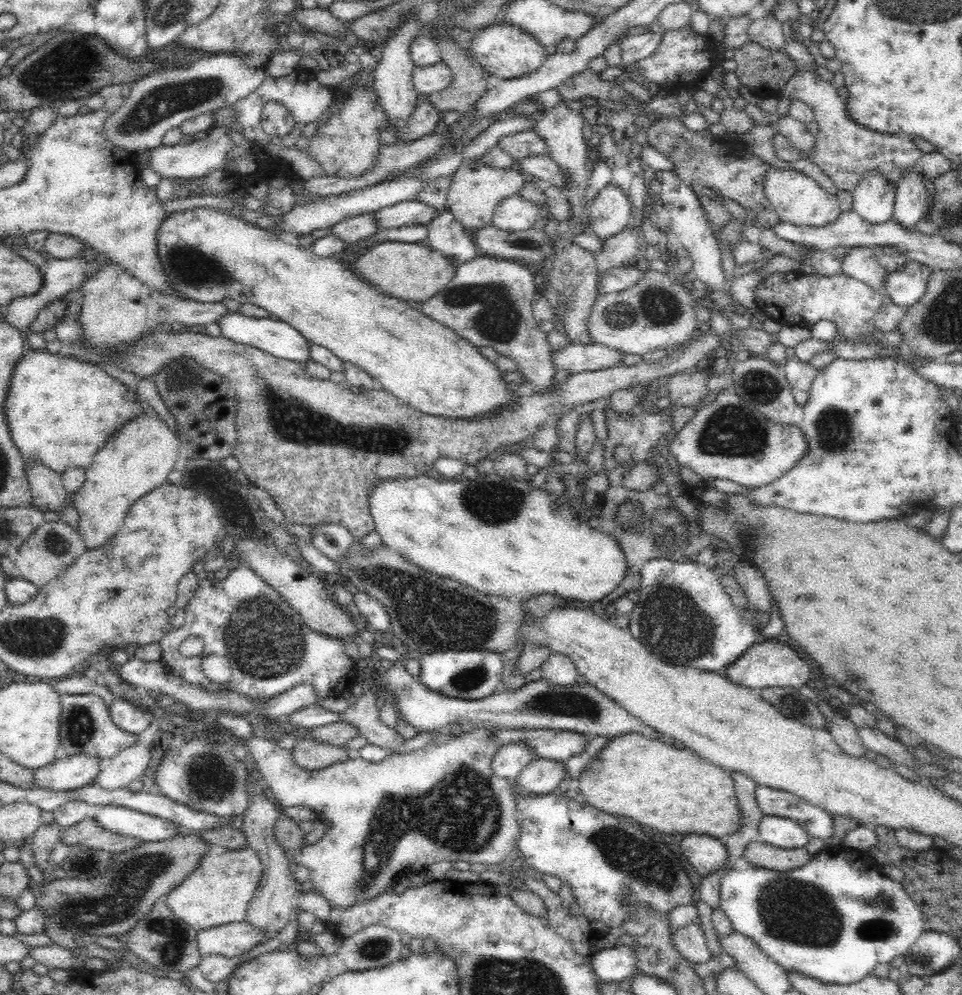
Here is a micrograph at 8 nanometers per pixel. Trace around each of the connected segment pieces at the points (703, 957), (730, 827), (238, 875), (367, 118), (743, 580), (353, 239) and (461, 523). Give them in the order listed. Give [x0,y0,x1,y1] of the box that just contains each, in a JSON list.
[[672,924,711,965],[573,733,740,839],[166,846,262,931],[306,79,388,177],[735,562,772,615],[328,213,379,245],[369,475,626,602]]

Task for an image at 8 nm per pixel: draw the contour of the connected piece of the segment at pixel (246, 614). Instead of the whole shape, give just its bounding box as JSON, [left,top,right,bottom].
[160,565,358,700]

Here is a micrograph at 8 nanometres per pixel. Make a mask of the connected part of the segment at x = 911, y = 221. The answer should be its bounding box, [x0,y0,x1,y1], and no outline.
[893,166,928,230]

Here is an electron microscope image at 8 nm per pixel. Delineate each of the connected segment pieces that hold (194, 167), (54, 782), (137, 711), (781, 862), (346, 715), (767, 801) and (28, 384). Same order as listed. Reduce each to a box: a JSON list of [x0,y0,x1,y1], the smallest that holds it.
[[150,126,234,178],[34,755,103,791],[108,697,153,736],[744,840,813,871],[341,687,404,754],[754,785,833,840],[2,350,142,476]]

